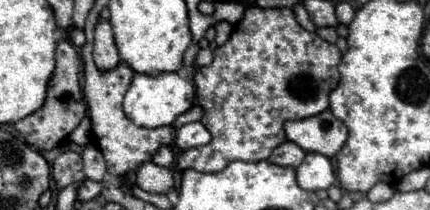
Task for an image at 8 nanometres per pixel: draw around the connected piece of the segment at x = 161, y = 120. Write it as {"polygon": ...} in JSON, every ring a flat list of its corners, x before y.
{"polygon":[[165,72,157,76,145,76,135,74,125,100,123,100,123,112,127,118,143,128,159,128,159,126,171,126,177,116,187,112,195,102,195,86,191,80,179,76,177,72]]}

